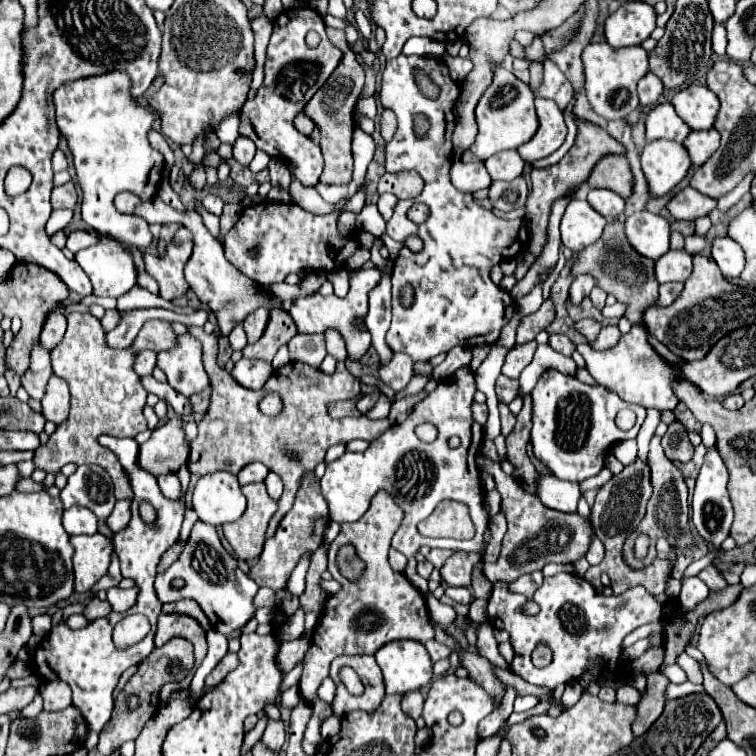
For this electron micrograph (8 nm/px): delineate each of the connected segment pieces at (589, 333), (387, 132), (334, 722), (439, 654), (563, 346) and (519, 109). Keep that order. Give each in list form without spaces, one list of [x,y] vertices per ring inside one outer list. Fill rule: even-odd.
[[[580,319],[578,323],[576,323],[576,331],[578,333],[582,333],[588,341],[594,341],[594,337],[598,335],[598,331],[600,331],[600,323],[596,321],[596,319]]]
[[[384,109],[382,117],[380,117],[380,131],[382,131],[382,137],[386,141],[390,141],[390,137],[394,135],[396,131],[396,115],[392,109]]]
[[[328,717],[324,723],[322,723],[322,729],[320,729],[320,733],[322,733],[322,737],[324,739],[328,739],[328,737],[332,737],[332,735],[336,735],[340,731],[340,719],[338,717]]]
[[[434,639],[426,641],[424,645],[426,645],[426,649],[428,649],[428,653],[430,653],[432,661],[440,661],[440,659],[444,659],[444,657],[448,657],[448,655],[452,653],[450,649],[446,649],[444,645],[440,645],[440,643],[438,643],[438,641],[434,641]]]
[[[550,335],[550,345],[556,349],[556,351],[560,351],[560,353],[564,353],[564,355],[572,355],[574,353],[574,343],[570,341],[570,339],[566,339],[566,337],[560,337],[560,335]]]
[[[496,65],[494,79],[476,105],[476,123],[478,123],[478,135],[470,151],[482,161],[486,161],[490,155],[498,151],[518,149],[520,145],[528,143],[538,129],[532,89],[526,83],[522,83],[512,71],[504,69],[502,65]]]

